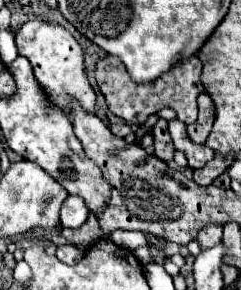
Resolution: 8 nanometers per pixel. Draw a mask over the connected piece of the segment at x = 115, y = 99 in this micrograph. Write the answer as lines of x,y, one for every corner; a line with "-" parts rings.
106,56
102,60
96,62
96,82
100,92
106,98
108,110
112,114
116,114
118,118
122,118
126,124
136,124
142,126
148,116
156,114
162,108
172,108
176,112
176,118
184,124
194,124
196,116
198,116
198,96
204,92
204,86
200,82
200,72
202,72
202,62
196,56
190,56
186,60
176,62
166,74
162,74
158,80
154,82
146,82
146,84
138,84
134,82
122,60
116,56

